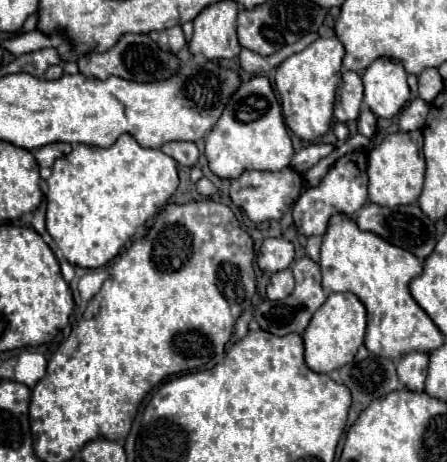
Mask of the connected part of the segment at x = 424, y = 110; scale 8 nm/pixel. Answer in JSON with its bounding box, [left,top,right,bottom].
[399,97,429,131]

